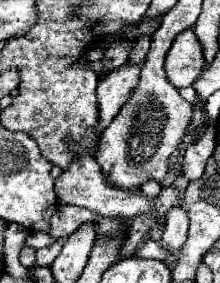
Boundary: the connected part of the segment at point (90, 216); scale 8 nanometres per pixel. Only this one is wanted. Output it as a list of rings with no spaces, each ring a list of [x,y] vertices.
[[[59,206],[57,212],[51,216],[51,230],[49,234],[53,238],[67,238],[71,232],[75,232],[85,222],[97,222],[97,214],[79,208],[79,206]]]

